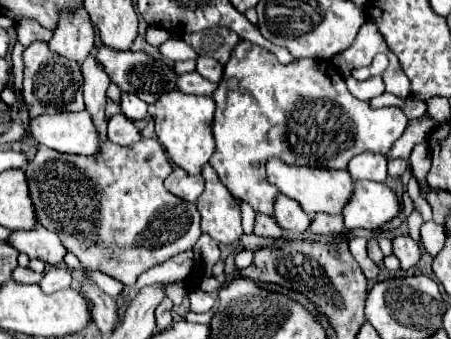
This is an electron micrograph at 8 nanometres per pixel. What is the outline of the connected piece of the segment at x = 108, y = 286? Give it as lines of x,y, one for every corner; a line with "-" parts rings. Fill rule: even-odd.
92,272
92,278
100,286
100,289
109,296
112,296
112,298
116,298
122,292
122,288
124,288
118,280
106,276
104,272

